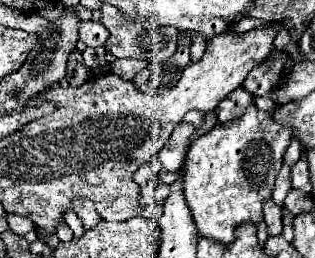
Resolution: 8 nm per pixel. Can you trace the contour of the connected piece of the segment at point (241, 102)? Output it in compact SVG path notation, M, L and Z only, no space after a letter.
M236 88L228 98L224 98L220 104L218 104L218 120L224 124L224 122L232 122L236 120L238 116L244 114L244 110L254 104L254 98L242 90L242 88Z

